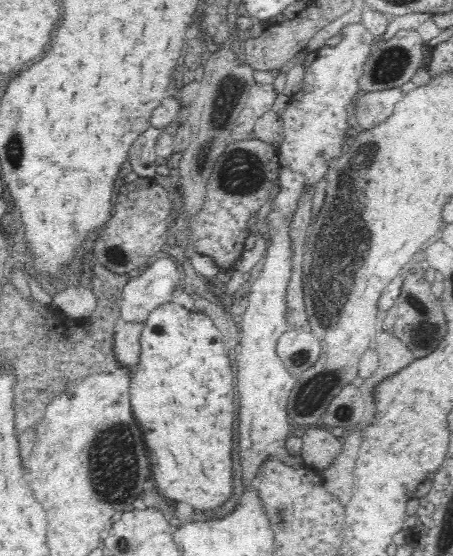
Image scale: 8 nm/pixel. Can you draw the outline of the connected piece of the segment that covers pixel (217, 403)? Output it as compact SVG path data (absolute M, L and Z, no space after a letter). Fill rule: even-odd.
M168 302L149 313L140 334L140 361L131 372L131 405L136 420L142 424L152 476L162 496L172 502L188 504L198 512L212 514L234 496L234 393L235 378L230 366L231 354L226 340L231 332L201 310L192 312L182 305Z

